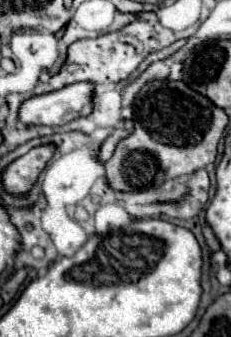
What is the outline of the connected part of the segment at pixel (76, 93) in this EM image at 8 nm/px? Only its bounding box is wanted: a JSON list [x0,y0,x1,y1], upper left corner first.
[19,83,93,125]

